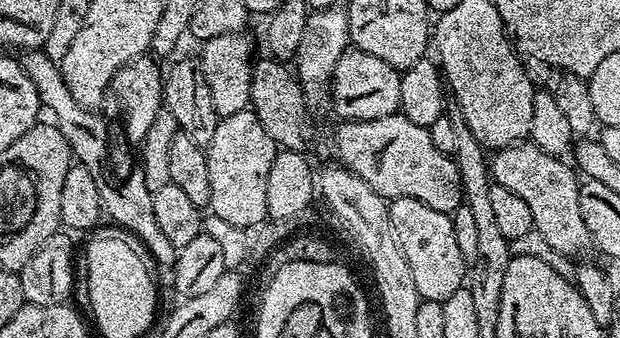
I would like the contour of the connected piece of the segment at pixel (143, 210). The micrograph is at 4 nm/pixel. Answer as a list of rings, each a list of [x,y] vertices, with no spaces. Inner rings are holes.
[[[41,50],[24,51],[21,63],[25,74],[29,74],[33,86],[37,86],[40,105],[55,115],[53,123],[61,130],[61,134],[65,134],[72,157],[83,164],[85,170],[89,170],[89,174],[93,174],[93,182],[97,182],[97,194],[103,203],[104,213],[108,217],[111,215],[124,228],[120,228],[124,233],[134,237],[156,265],[157,263],[174,265],[177,249],[173,246],[173,242],[169,242],[169,238],[165,238],[161,225],[157,222],[157,214],[153,214],[153,193],[149,190],[149,186],[145,186],[142,167],[135,166],[123,181],[111,176],[110,170],[107,169],[107,124],[98,116],[100,113],[79,105],[77,98],[69,94],[69,88],[65,86],[65,78],[58,63],[49,59]]]

